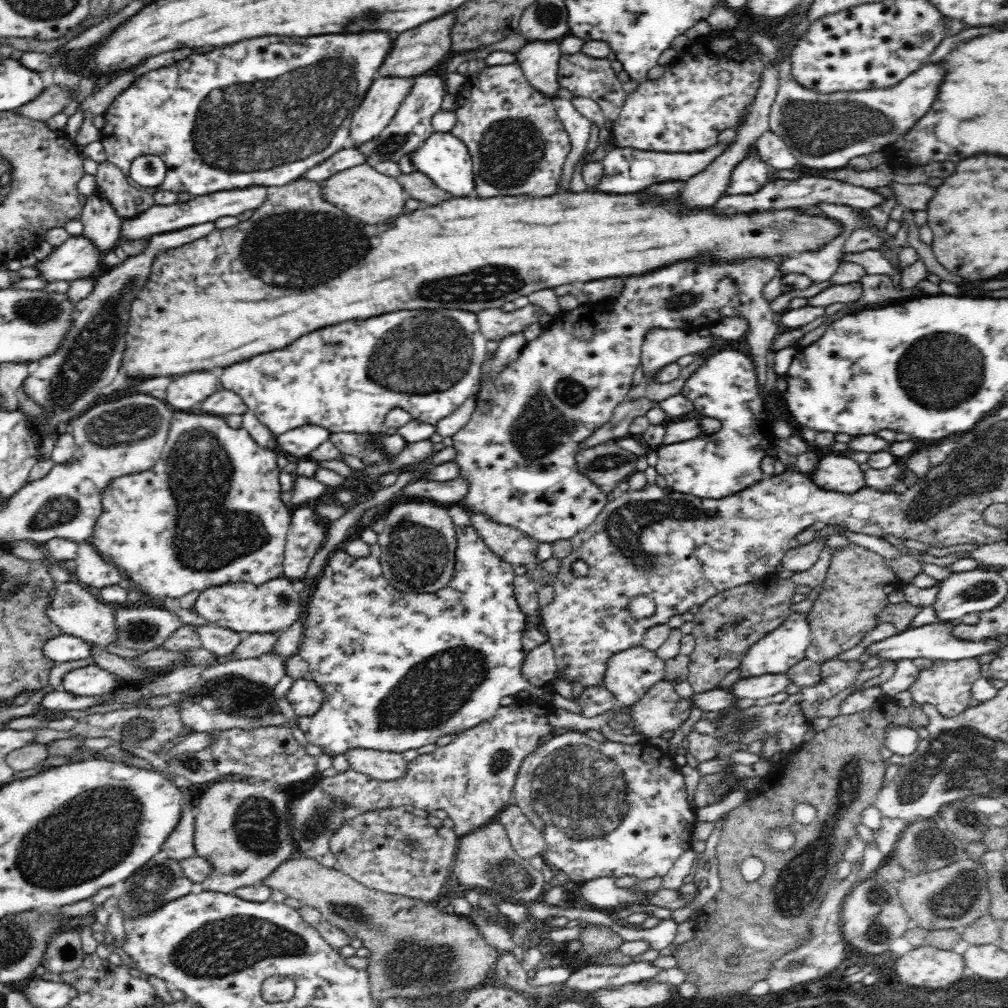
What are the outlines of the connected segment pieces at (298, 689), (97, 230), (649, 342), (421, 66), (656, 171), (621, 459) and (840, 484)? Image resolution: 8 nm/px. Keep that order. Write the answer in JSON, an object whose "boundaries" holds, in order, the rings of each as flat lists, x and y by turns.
{"boundaries":[[[307,677,295,679,287,692,287,698,299,717,309,717,318,712,325,696,322,687]],[[97,192,87,197,80,220,83,222,81,236,94,243,100,256,106,256,108,252,118,246,118,234,123,220,116,215,114,207,106,199,98,197]],[[651,329,645,337,641,349,643,374,650,378,660,368,675,363,681,356,712,351,716,337,699,336,695,330,682,329]],[[452,11,443,14,434,20,425,22,416,28,393,37,392,46,386,54,386,58,382,60,381,68,376,72,377,77,382,76,418,76,431,69,438,60,442,60,442,56,450,51,450,30,456,22,456,12]],[[714,145,706,150,691,153,667,153,639,151,631,148,618,148,614,146,607,152,602,160,604,176,596,185,592,186,596,192,614,192,614,194,630,194,648,188,652,182,662,180,688,180,694,174,702,172,726,146]],[[606,441,592,448,582,449,574,458,578,472,586,475,594,485,598,486,602,493,610,494,611,496,617,493,617,486,622,480,626,481,630,475,637,471,635,466,636,458,638,458,638,455,634,455,632,452,617,446,615,441]],[[827,455,821,458,810,478,818,487,827,491,850,494,866,487,858,462,844,456]]]}

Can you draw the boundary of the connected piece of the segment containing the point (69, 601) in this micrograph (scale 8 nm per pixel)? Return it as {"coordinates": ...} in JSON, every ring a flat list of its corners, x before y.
{"coordinates":[[75,579,64,582,54,582,50,589,50,608,45,609,50,621,56,625,62,635,70,635,85,640,91,644,112,644,118,637,114,637,114,611,113,606,100,603,86,586]]}

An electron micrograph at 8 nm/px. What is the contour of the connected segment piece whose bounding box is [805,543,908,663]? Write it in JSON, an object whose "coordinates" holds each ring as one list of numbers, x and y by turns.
{"coordinates":[[850,543,842,548,834,548,825,578,821,583,823,592,812,602,812,609,806,614,810,625,810,644,806,648,805,658,817,663,824,663,840,652,858,646,862,639,872,632,878,624,879,612,889,605,891,592,900,591,908,582,897,578,895,572,887,565,887,560,870,550]]}

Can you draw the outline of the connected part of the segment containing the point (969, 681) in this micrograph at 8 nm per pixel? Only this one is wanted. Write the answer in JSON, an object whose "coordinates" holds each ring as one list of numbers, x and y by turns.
{"coordinates":[[965,658,960,660,934,660,930,668,919,670,916,680,909,686,912,700,915,705,930,704,943,716,956,716,960,712,964,712,970,708,972,702,972,688,973,682,976,682,980,677,985,676,986,670,978,663,976,658]]}

